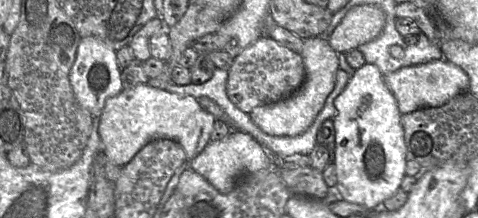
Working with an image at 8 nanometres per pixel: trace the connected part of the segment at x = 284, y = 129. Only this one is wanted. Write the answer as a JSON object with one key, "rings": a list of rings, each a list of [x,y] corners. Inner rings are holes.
{"rings":[[[322,36],[303,38],[300,51],[306,77],[302,86],[292,95],[272,104],[255,107],[249,116],[266,134],[273,136],[297,136],[304,132],[314,121],[334,88],[335,75],[340,68],[340,58]]]}

